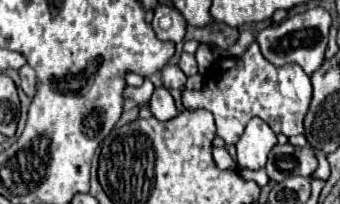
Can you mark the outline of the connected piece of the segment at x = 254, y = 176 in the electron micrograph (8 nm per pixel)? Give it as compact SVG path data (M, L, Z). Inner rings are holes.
M239 170L239 174L243 174L243 178L247 180L255 180L261 188L269 182L269 176L265 170Z

